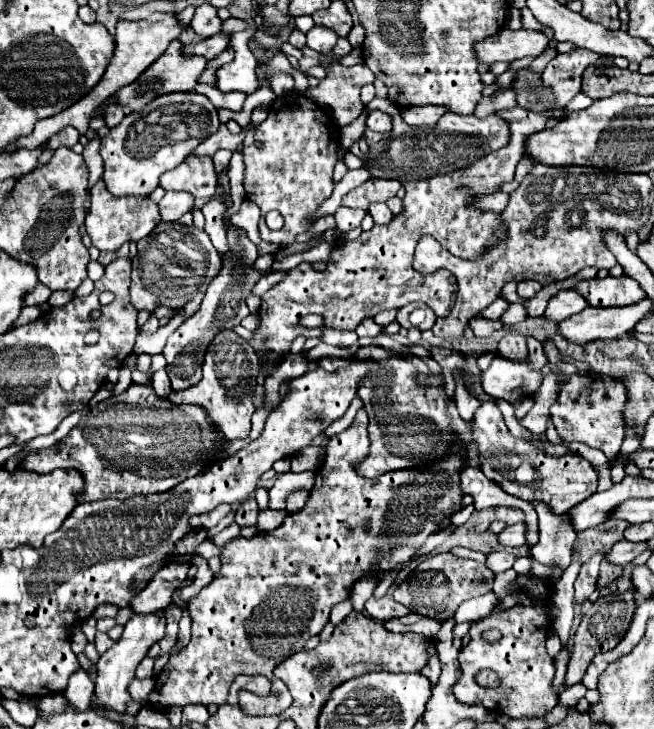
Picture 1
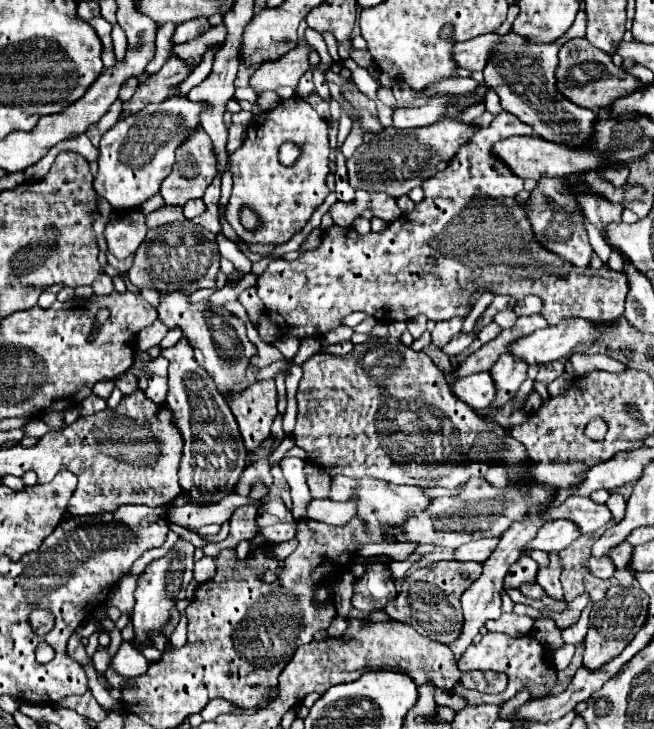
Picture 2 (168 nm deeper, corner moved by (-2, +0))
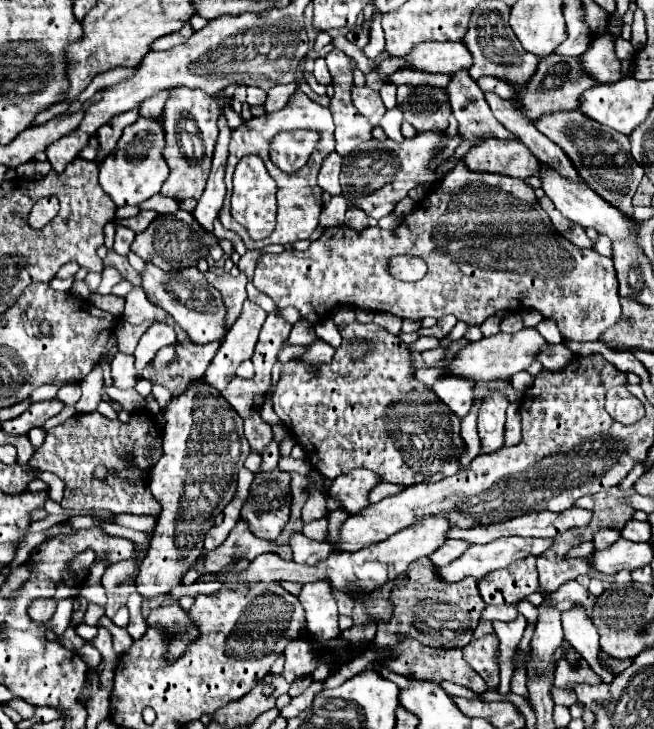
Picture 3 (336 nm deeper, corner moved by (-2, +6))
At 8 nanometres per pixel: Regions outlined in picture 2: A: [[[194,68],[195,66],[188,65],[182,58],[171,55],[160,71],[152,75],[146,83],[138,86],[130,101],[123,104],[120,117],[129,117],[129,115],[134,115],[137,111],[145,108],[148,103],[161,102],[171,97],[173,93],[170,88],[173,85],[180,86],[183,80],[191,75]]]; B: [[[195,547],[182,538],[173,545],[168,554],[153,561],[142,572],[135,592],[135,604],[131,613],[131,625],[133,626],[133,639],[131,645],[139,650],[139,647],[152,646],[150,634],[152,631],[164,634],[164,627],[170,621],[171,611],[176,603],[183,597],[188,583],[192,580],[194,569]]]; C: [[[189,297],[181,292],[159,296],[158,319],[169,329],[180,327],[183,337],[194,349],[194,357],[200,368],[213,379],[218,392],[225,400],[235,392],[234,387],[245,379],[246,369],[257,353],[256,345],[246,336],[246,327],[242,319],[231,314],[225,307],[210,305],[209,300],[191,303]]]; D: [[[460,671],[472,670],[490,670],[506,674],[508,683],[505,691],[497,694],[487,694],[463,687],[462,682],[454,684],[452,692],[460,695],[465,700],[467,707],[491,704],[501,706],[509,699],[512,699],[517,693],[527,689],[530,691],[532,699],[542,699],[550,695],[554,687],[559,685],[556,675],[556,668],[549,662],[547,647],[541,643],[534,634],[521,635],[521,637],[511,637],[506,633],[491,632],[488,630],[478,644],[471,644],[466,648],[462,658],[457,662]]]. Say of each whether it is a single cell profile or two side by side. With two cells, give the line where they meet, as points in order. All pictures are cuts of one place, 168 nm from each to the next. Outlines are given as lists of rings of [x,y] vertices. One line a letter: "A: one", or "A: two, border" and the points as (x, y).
A: one
B: one
C: one
D: one

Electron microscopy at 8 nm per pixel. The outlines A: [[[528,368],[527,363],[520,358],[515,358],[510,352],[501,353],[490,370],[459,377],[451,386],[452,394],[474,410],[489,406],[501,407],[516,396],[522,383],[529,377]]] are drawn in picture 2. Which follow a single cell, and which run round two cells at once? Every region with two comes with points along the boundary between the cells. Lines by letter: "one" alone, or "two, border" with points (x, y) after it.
A: two, border (489, 370), (494, 384), (494, 397), (490, 403), (491, 405)

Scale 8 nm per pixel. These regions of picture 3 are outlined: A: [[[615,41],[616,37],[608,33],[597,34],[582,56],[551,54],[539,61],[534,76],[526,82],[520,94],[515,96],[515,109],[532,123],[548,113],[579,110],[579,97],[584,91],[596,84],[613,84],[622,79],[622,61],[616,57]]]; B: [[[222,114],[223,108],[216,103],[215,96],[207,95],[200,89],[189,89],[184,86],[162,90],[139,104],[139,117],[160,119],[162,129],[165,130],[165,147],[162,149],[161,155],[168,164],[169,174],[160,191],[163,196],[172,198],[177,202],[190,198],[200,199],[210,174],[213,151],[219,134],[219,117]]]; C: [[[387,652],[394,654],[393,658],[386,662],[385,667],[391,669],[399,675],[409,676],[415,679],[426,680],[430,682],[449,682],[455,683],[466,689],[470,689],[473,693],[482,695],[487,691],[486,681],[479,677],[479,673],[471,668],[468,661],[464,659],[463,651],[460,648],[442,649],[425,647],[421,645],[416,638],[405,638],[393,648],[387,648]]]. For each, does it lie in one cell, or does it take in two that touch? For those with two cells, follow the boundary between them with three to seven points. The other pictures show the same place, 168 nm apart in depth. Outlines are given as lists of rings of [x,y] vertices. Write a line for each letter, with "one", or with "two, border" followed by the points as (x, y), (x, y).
A: two, border (579, 57), (578, 62), (581, 69), (597, 83)
B: two, border (169, 90), (164, 105), (160, 119)
C: one

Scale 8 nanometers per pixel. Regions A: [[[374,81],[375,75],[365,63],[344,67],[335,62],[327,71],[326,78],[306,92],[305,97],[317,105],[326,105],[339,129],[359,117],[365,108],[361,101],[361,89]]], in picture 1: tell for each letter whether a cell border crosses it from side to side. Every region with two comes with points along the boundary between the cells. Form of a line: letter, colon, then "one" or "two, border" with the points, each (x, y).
A: one

